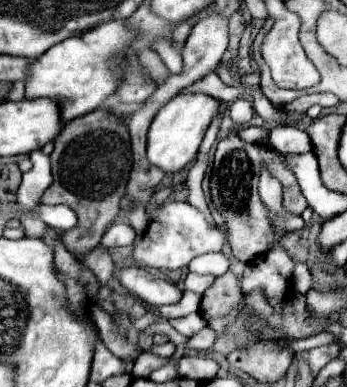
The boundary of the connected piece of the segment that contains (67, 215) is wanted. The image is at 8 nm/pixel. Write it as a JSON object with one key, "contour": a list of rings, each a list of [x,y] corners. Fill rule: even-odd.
{"contour":[[[40,204],[38,218],[56,230],[70,230],[76,224],[76,214],[68,206],[44,206],[44,204]]]}

